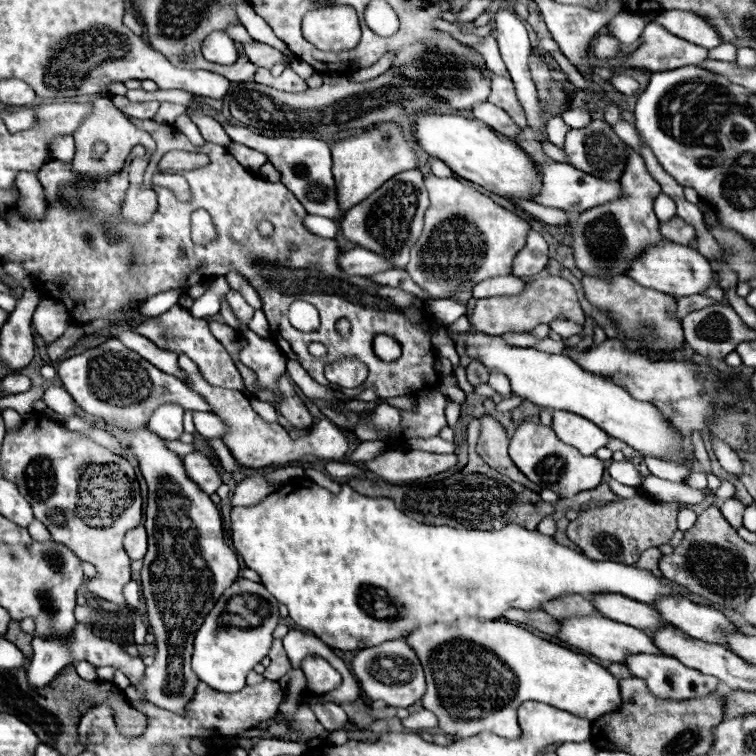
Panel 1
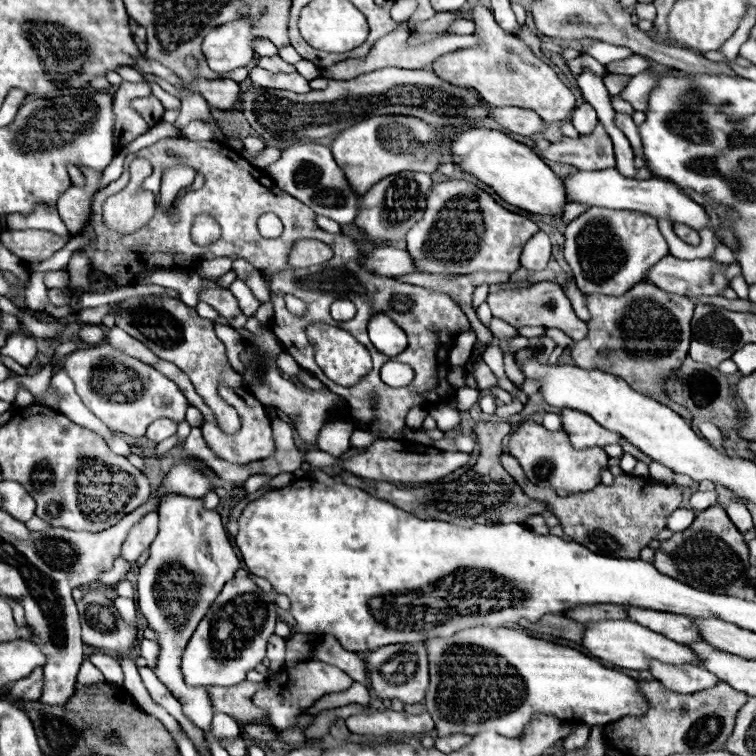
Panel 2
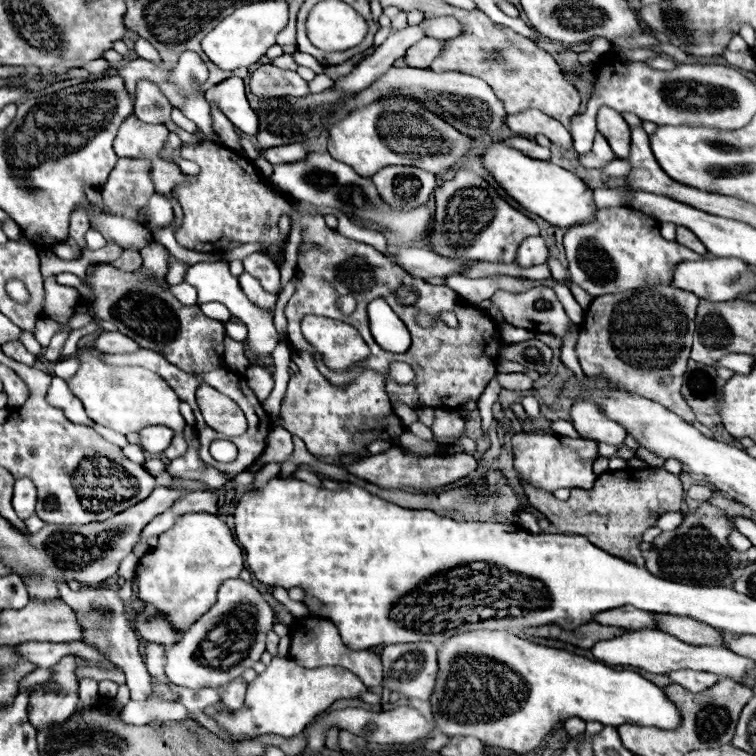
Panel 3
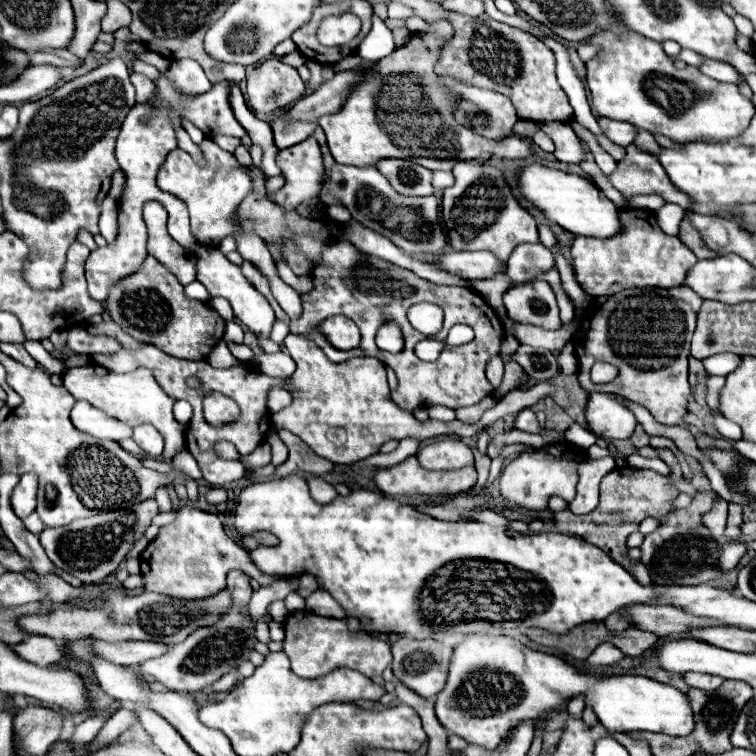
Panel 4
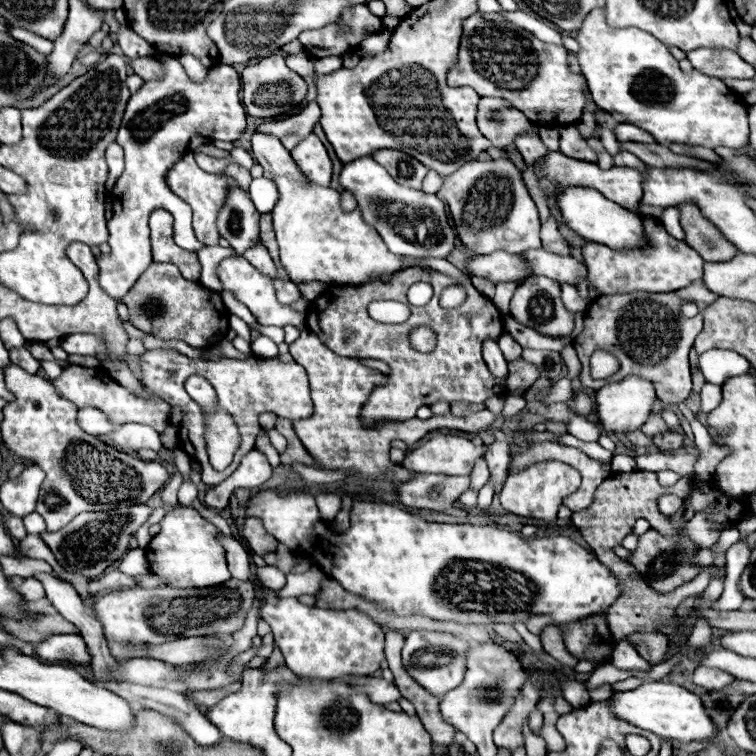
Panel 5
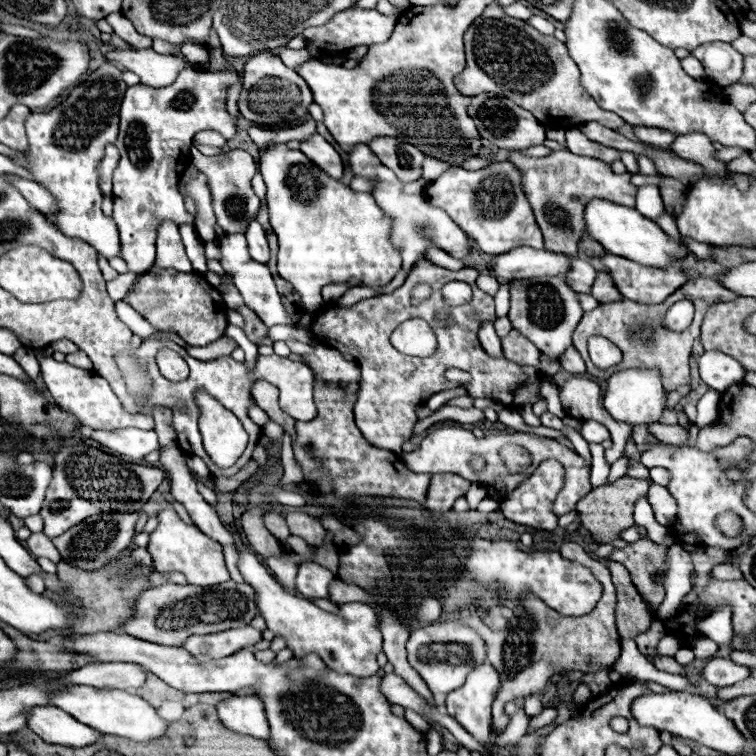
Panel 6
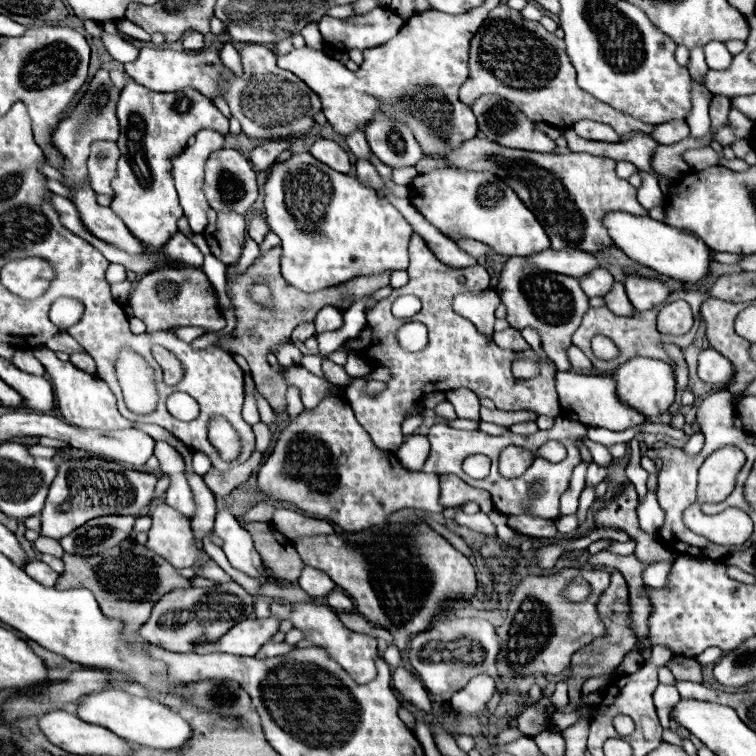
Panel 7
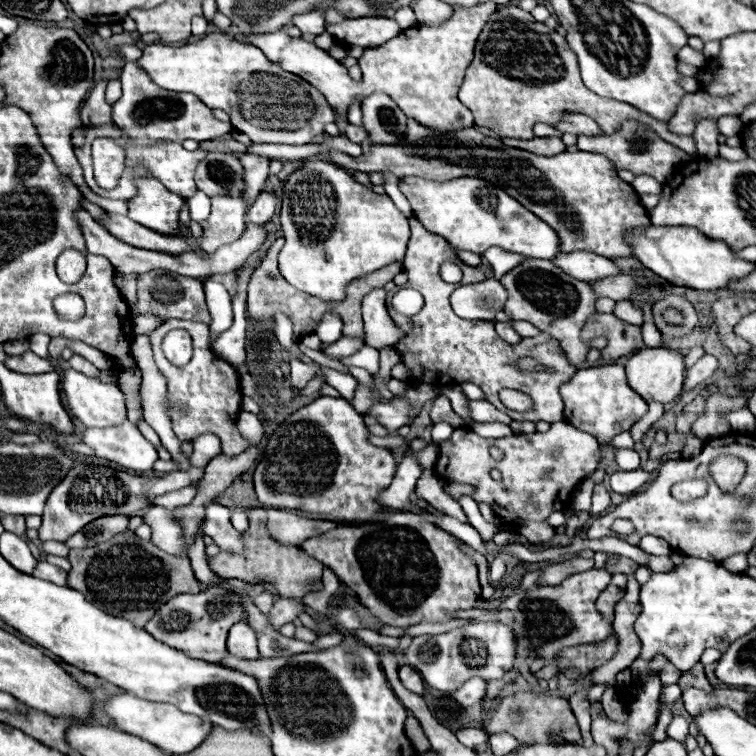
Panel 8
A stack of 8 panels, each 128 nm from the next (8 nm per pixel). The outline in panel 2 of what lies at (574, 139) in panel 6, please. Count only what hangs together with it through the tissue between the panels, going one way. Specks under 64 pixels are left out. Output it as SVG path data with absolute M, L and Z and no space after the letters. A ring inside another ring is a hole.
M516 106L492 108L492 118L498 124L502 124L506 130L520 136L532 136L544 130L544 120L534 110L524 110Z

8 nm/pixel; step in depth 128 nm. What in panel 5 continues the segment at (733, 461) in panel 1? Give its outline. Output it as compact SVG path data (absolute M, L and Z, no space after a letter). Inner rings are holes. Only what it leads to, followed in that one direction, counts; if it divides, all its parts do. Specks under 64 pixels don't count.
M702 280L692 282L690 286L668 292L668 294L616 294L616 296L598 296L584 314L584 328L572 342L582 362L582 384L584 388L598 390L606 384L618 382L628 374L640 374L648 378L658 398L664 404L680 404L692 392L690 382L690 366L688 366L688 352L692 350L694 338L702 330L702 314L694 318L684 318L680 314L680 306L684 302L694 302L702 312L708 304L712 304L718 294L710 292ZM596 348L610 350L620 360L620 370L604 380L594 380L590 376L590 356Z

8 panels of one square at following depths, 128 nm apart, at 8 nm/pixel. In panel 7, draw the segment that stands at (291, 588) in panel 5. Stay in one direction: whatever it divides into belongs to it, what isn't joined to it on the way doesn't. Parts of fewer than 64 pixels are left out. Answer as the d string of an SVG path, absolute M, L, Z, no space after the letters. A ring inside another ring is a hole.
M306 566L302 570L302 576L298 580L300 588L306 590L310 596L326 596L334 590L334 582L328 578L328 574L324 574L322 570L312 570L310 566Z

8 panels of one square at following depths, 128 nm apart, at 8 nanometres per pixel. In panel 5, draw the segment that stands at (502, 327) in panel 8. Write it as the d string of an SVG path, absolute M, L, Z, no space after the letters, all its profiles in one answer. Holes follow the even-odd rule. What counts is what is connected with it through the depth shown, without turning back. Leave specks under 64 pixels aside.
M576 314L576 326L574 326L574 334L568 336L566 340L552 340L552 338L544 338L542 334L536 334L532 328L526 328L522 324L518 324L514 318L504 316L504 326L508 330L508 334L514 338L516 344L520 344L522 348L528 350L562 350L564 346L570 346L570 342L576 338L576 334L580 334L582 330L582 318L584 314ZM524 358L510 360L508 362L508 392L514 396L520 396L524 390L528 390L538 380L538 370L534 364L526 362Z

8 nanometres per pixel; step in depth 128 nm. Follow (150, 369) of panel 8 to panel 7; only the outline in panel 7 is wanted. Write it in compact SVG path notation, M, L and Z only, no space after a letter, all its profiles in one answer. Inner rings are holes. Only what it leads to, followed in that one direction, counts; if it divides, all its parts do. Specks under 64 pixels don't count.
M168 268L168 270L156 270L144 274L136 282L128 298L128 306L132 308L132 314L136 318L144 320L148 334L172 326L200 326L210 332L222 330L226 326L226 320L218 312L212 284L208 282L204 272L194 268L184 268L184 270ZM154 344L152 346L152 356L162 368L163 381L167 385L175 385L182 378L182 366L174 354L170 354L166 348ZM184 470L184 474L186 474L186 480L188 480L190 488L192 488L194 502L196 502L194 518L190 518L190 522L192 522L192 532L194 532L196 546L202 548L202 536L204 536L204 534L210 534L210 530L212 530L212 526L214 526L216 502L214 502L214 496L210 494L210 490L206 488L202 476L196 476L194 472L188 472L188 470Z

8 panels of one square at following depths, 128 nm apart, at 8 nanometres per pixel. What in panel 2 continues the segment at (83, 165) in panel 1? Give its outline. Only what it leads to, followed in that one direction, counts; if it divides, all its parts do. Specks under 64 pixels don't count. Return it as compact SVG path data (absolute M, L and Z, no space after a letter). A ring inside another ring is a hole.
M122 80L118 92L114 94L114 112L116 112L116 126L114 126L114 142L116 150L124 152L126 146L140 134L149 132L150 126L132 108L130 100L148 96L150 94L150 82L126 82ZM82 170L82 172L86 176L86 186L68 188L60 196L60 202L58 202L58 214L64 220L64 224L72 236L80 234L80 230L86 226L90 202L92 202L92 196L96 194L100 178L102 178L102 174L98 174L94 170Z

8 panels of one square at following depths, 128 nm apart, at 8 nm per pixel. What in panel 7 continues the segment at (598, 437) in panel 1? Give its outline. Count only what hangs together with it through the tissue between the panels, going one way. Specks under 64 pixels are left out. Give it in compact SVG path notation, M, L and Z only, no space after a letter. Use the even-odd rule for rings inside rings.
M644 356L630 358L616 370L616 378L618 378L620 398L624 398L624 402L628 402L628 406L636 406L646 418L664 414L668 410L668 406L674 402L674 396L676 396L674 368L662 360L644 358Z

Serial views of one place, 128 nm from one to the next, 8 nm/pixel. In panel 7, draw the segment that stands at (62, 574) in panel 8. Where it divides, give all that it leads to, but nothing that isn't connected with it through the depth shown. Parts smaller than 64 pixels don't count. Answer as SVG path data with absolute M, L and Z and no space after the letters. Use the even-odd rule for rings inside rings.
M40 560L30 561L24 568L24 571L34 580L44 584L44 586L54 586L58 580L58 572L54 572L48 564Z

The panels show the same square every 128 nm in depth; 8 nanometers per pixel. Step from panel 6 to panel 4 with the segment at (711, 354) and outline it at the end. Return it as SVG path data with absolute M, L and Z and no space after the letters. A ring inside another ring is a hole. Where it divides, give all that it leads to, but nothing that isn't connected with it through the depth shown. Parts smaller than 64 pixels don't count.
M714 354L702 360L706 372L710 376L728 376L730 372L734 372L740 366L742 358L738 354Z

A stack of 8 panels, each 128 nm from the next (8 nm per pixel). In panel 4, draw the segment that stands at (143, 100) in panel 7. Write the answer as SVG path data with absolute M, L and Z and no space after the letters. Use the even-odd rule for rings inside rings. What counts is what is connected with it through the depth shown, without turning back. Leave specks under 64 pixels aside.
M162 70L158 80L156 80L156 94L154 98L150 98L148 102L142 104L134 104L132 110L128 112L126 120L122 122L120 128L120 136L116 140L116 158L120 168L126 174L126 188L122 198L118 200L118 236L116 242L112 246L106 248L98 248L94 252L90 252L88 260L86 260L86 280L88 280L88 292L92 298L96 300L106 300L108 298L108 290L112 286L116 286L122 278L136 274L140 270L140 266L144 264L146 258L146 240L148 240L148 230L146 224L142 220L142 206L144 202L156 200L162 202L162 206L168 210L170 214L170 234L174 234L174 240L188 250L196 250L198 242L192 236L190 230L190 218L188 218L188 208L186 204L160 190L156 186L156 174L160 170L160 166L164 164L166 156L178 148L178 140L176 140L176 130L170 118L170 112L176 112L178 120L184 122L192 122L196 128L200 128L206 138L214 138L214 136L234 136L234 138L242 138L246 134L246 130L240 126L240 122L234 118L232 106L230 106L230 86L232 80L222 80L218 84L214 84L208 92L204 94L196 94L196 96L186 96L182 94L174 82L166 76L168 70Z

